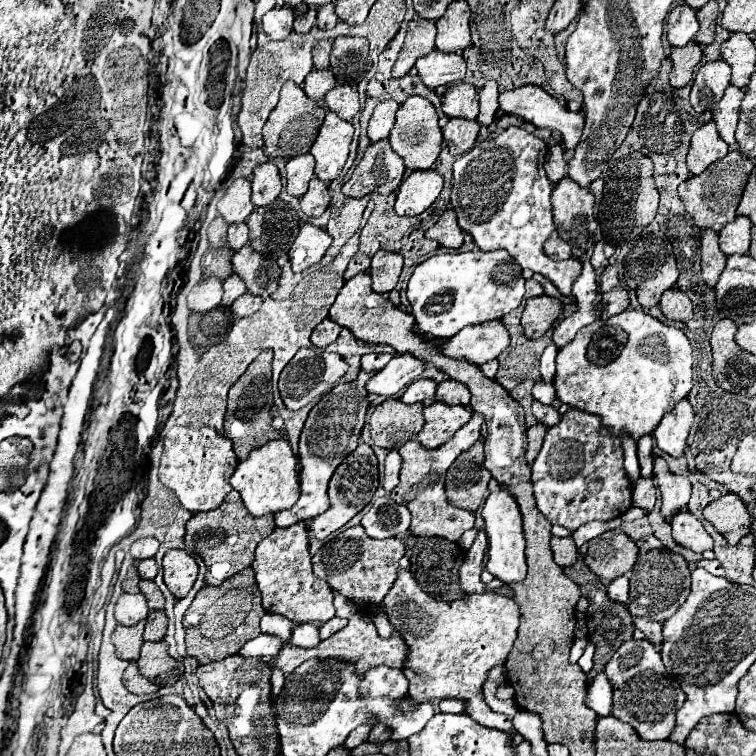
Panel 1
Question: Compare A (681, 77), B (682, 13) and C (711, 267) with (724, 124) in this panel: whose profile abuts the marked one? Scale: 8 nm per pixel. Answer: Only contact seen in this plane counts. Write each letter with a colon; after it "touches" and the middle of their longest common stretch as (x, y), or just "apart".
A: apart
B: apart
C: apart

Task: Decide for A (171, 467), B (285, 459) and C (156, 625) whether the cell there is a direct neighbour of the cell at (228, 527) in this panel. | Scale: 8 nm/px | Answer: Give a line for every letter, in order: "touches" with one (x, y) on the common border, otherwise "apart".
A: touches (215, 507)
B: touches (248, 509)
C: apart

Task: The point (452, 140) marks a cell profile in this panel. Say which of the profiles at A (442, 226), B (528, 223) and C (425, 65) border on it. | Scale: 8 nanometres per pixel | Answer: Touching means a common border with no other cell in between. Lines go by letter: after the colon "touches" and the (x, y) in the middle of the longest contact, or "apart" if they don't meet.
A: apart
B: touches (469, 149)
C: apart

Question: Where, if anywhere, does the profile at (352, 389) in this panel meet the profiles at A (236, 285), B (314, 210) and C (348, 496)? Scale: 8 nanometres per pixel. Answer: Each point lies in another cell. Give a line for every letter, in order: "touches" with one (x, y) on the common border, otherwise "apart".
A: apart
B: apart
C: touches (330, 480)

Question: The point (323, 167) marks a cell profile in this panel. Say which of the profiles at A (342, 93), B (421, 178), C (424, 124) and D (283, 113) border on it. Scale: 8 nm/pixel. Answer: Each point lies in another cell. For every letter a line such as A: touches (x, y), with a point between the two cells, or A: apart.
A: touches (338, 114)
B: apart
C: apart
D: touches (318, 130)

